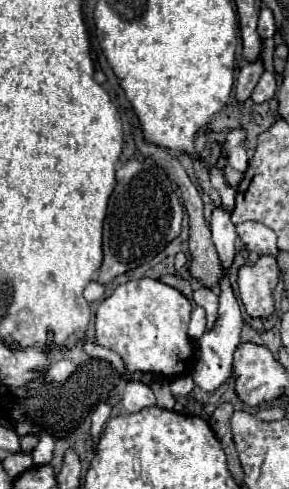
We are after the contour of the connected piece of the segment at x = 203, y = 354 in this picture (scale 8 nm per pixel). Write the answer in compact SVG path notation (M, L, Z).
M222 278L222 294L220 294L220 310L218 310L218 320L214 324L214 328L204 334L198 344L196 344L196 352L194 352L194 366L192 366L192 378L194 382L208 392L214 392L226 378L230 378L232 374L232 358L234 358L234 350L240 344L240 330L242 330L242 316L240 316L240 308L238 302L232 294L230 282L228 278Z

